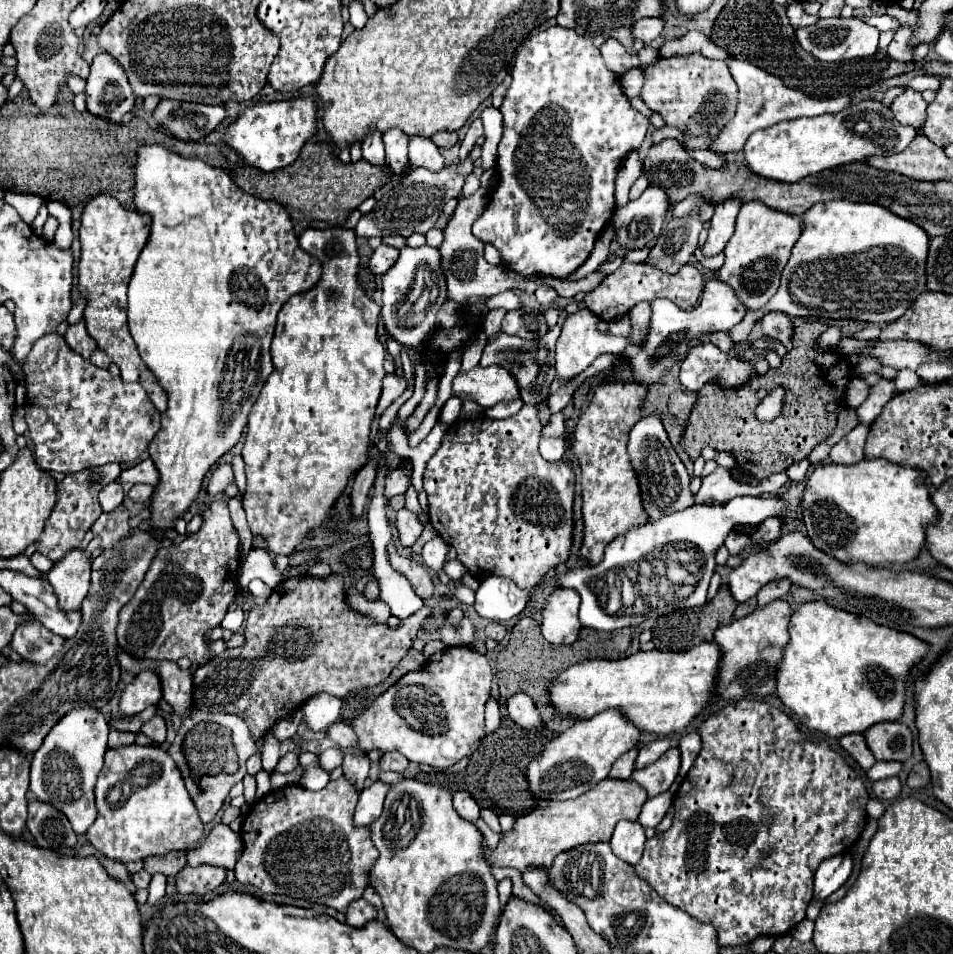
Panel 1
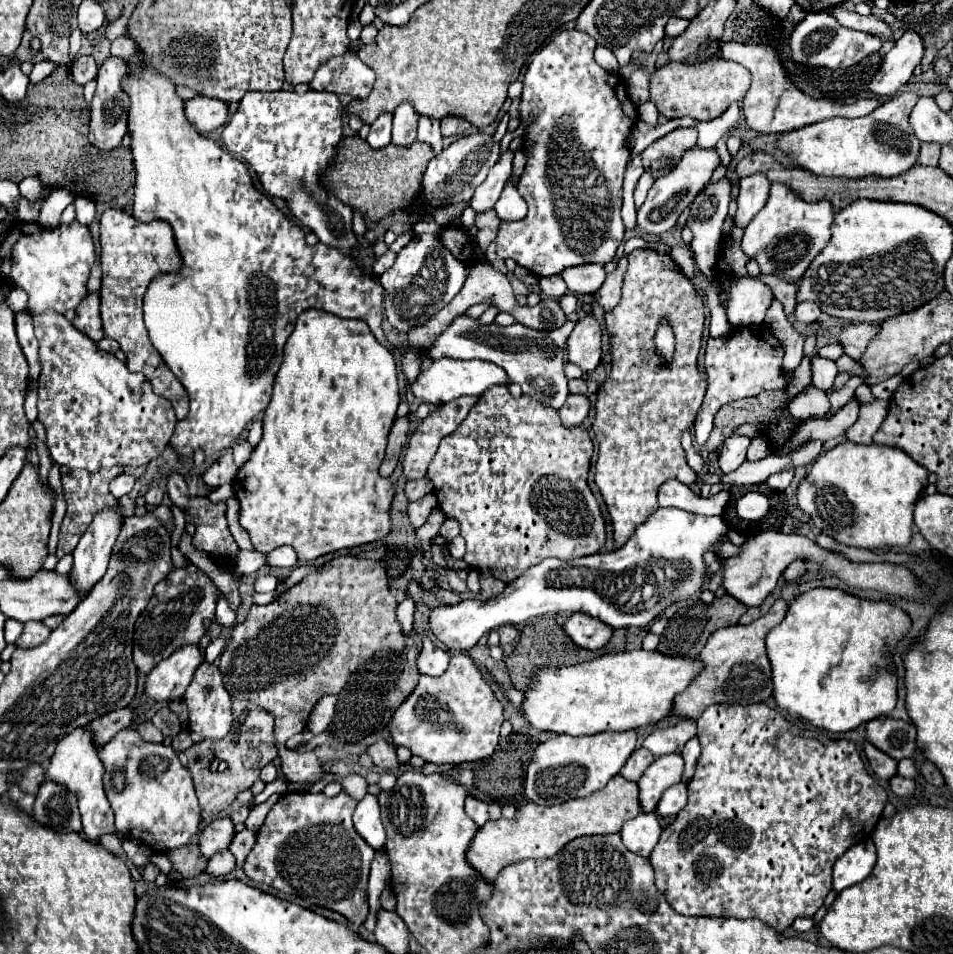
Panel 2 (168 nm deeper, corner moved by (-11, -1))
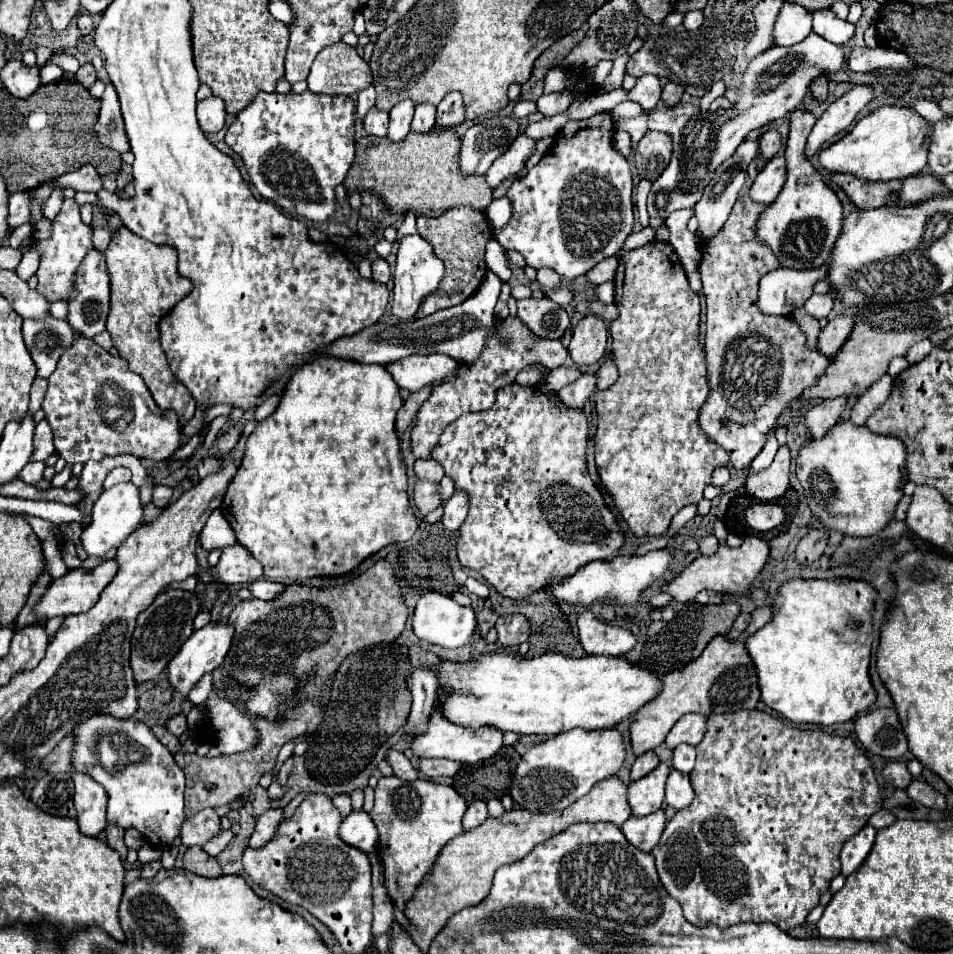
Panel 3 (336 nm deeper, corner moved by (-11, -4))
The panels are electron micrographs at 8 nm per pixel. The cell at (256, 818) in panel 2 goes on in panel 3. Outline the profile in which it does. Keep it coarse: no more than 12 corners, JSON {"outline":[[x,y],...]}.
{"outline":[[267,810],[249,840],[251,848],[263,848],[273,840],[283,812]]}

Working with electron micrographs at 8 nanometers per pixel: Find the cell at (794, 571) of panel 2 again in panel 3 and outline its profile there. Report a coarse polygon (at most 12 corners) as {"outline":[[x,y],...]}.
{"outline":[[811,528],[797,544],[799,564],[811,564],[827,546],[829,530]]}

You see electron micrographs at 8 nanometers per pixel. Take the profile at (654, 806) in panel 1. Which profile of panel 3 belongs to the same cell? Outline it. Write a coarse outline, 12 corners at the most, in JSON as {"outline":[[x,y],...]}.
{"outline":[[671,770],[665,800],[683,810],[693,800],[687,774]]}

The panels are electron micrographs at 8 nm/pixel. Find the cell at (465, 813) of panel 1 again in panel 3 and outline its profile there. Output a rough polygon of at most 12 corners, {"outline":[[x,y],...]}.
{"outline":[[473,802],[463,816],[463,830],[473,830],[487,820],[487,804]]}

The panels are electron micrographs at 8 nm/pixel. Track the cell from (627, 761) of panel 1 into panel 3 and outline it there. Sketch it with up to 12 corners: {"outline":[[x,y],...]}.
{"outline":[[655,752],[639,756],[631,768],[631,780],[639,780],[659,766]]}

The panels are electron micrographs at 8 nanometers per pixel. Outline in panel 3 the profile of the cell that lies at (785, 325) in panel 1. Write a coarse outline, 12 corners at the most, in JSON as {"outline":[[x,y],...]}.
{"outline":[[813,294],[805,308],[813,318],[827,318],[835,306],[831,294]]}

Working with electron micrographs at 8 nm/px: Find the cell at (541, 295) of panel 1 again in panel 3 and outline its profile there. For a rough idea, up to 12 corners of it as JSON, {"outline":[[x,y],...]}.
{"outline":[[551,268],[537,270],[543,290],[561,286],[561,278]]}

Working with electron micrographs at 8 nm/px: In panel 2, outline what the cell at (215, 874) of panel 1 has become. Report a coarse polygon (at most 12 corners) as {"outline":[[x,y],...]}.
{"outline":[[231,851],[209,859],[205,873],[225,877],[235,869]]}

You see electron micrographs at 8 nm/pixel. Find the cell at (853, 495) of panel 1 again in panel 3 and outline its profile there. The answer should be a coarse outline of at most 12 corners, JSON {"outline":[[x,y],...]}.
{"outline":[[837,422],[797,454],[827,530],[871,536],[903,496],[905,446]]}

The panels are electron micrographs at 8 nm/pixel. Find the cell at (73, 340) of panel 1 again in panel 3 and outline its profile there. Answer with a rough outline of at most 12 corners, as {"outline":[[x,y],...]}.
{"outline":[[105,254],[77,268],[67,322],[93,338],[109,314]]}

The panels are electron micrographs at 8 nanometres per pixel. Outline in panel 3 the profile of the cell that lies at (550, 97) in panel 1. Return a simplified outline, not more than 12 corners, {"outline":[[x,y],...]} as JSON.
{"outline":[[607,112],[567,122],[495,234],[575,280],[633,230]]}

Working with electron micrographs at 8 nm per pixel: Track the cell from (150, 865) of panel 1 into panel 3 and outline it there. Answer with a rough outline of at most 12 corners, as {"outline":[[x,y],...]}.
{"outline":[[199,846],[187,848],[183,868],[199,876],[223,874],[217,860]]}

